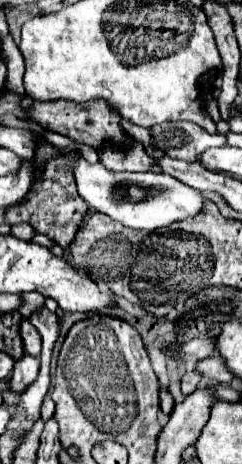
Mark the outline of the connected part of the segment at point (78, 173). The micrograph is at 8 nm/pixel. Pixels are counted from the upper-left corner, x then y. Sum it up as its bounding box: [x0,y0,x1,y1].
[74,158,208,232]

